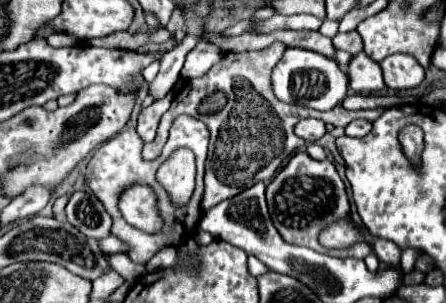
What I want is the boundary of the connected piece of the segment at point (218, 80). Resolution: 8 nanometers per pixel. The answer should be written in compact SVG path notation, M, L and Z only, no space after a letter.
M274 42L264 50L250 50L250 52L226 52L222 56L220 62L216 62L204 76L200 78L192 78L186 80L184 86L178 90L176 98L172 100L170 110L162 116L162 122L158 126L158 134L154 138L154 142L146 144L142 150L142 158L144 160L154 160L160 156L162 148L168 139L168 130L170 124L176 116L180 114L188 114L194 116L198 120L202 120L208 130L210 130L210 150L208 150L208 158L206 158L206 176L204 176L204 198L202 198L202 208L208 210L212 206L216 206L218 202L232 198L236 194L240 194L242 190L254 186L256 182L270 182L278 170L278 166L282 164L282 160L286 160L294 150L298 150L302 146L302 140L294 134L294 124L298 120L308 118L322 118L326 124L350 124L356 118L364 118L368 122L374 122L380 118L380 114L386 108L374 108L374 110L358 110L358 112L350 112L342 106L336 106L328 112L316 112L304 106L296 106L296 104L284 104L280 102L272 90L270 90L270 72L276 66L276 62L282 58L286 46L282 42Z

